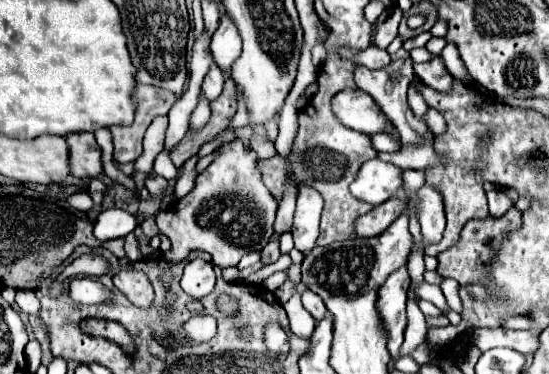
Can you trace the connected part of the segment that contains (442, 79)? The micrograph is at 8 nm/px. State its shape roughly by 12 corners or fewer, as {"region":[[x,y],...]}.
{"region":[[441,56],[415,64],[421,82],[439,92],[451,88],[453,76]]}

